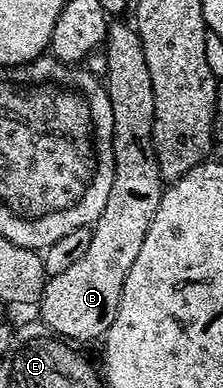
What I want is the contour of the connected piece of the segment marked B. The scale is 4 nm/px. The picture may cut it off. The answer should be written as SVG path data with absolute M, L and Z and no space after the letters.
M111 22L107 26L107 76L105 83L109 94L109 106L113 106L113 190L109 190L109 202L105 202L105 210L101 210L101 218L91 228L89 246L82 258L77 258L69 270L61 270L61 274L50 277L44 286L43 296L37 305L38 315L44 324L51 327L56 336L64 337L72 342L87 342L106 337L113 318L117 318L117 310L121 302L121 290L125 286L125 278L129 278L129 270L137 259L141 246L145 243L145 234L149 234L149 222L153 222L153 214L157 214L157 206L163 197L165 181L155 153L153 142L153 118L155 117L155 99L153 98L153 78L149 74L149 62L145 62L145 50L138 32L130 23Z

